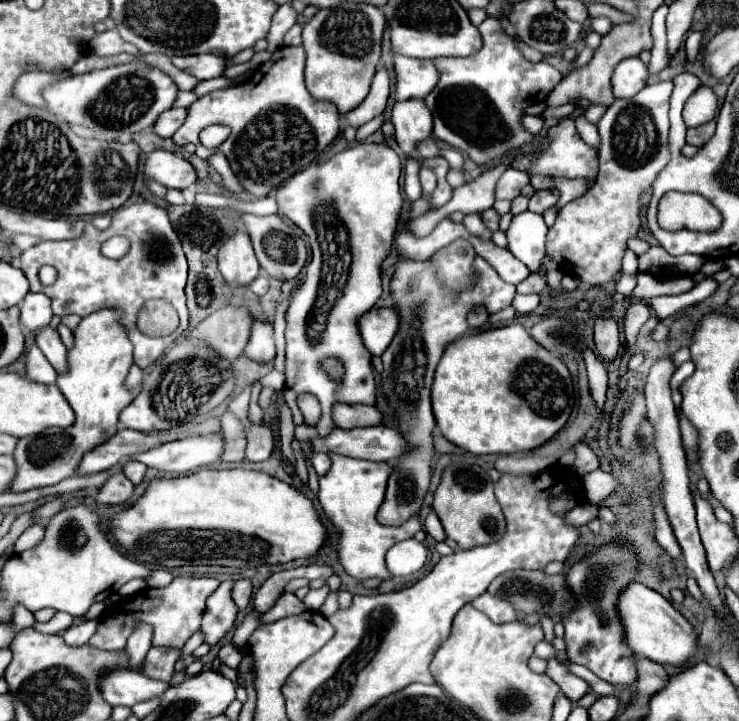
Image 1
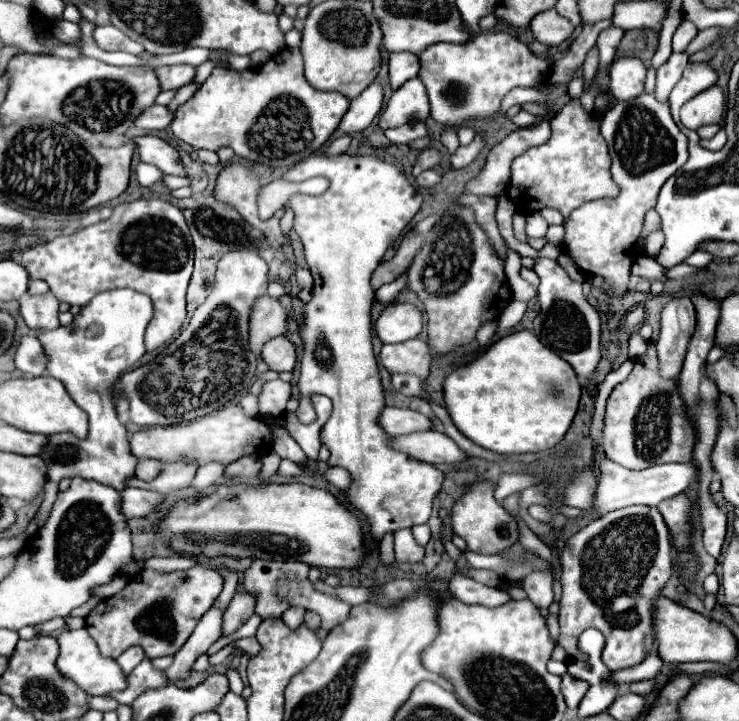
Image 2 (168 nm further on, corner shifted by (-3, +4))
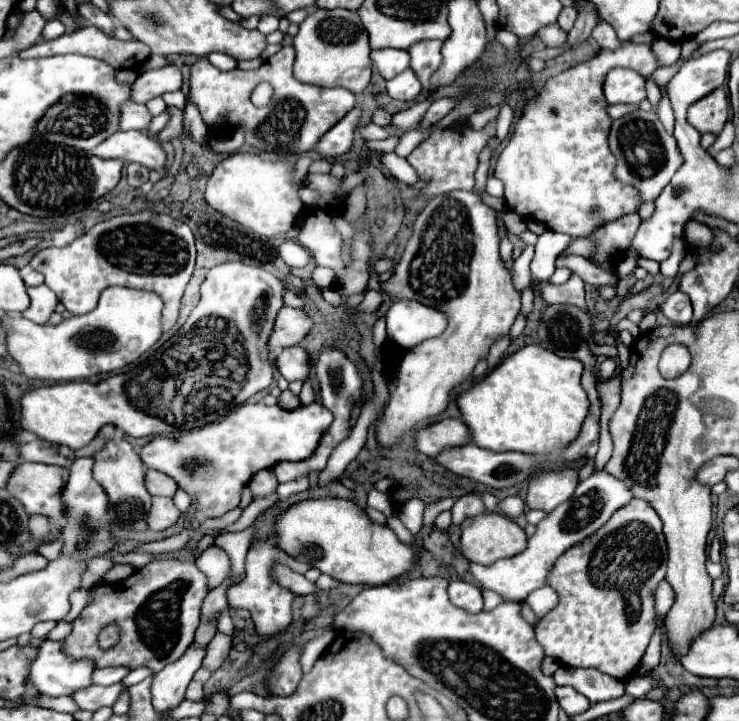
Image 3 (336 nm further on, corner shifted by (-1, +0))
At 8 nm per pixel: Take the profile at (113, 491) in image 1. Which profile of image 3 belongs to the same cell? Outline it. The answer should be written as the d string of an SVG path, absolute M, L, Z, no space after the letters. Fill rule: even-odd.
M153 496L153 504L151 504L151 510L149 510L149 528L151 530L165 530L165 528L169 528L171 524L177 522L181 512L171 502L173 502L171 498ZM171 506L173 506L173 522L171 522Z

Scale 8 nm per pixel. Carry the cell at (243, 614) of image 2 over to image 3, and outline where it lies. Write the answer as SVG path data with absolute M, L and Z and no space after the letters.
M217 632L213 636L213 640L209 642L209 646L207 646L207 654L205 654L203 666L207 666L209 670L217 670L223 664L223 660L227 658L231 648L233 648L233 636Z

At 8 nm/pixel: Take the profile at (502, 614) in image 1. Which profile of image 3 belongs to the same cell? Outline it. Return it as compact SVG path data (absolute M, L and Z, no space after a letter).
M453 580L449 584L449 590L447 590L451 602L457 606L457 608L463 608L467 612L481 612L483 610L483 596L481 596L481 590L467 584L467 582L461 582L461 580Z

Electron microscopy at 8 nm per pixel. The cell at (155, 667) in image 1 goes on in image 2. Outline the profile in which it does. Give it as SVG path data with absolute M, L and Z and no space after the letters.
M145 658L135 672L131 672L127 676L127 688L121 692L109 692L105 696L117 700L119 704L131 704L141 692L145 692L147 688L163 688L167 686L167 676L163 676L163 670L155 670L151 666L151 660Z

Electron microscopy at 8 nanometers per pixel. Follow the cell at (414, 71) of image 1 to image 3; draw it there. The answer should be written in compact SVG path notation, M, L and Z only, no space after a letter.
M385 48L385 50L373 50L371 60L379 74L385 80L391 80L393 76L405 72L409 68L409 54L405 50L395 50L395 48Z

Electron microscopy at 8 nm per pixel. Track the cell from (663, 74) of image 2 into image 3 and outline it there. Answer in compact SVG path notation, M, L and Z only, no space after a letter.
M661 86L661 100L657 104L657 116L663 122L665 130L667 132L673 132L673 122L675 120L673 120L673 110L671 110L671 102L667 98L667 88L665 86Z

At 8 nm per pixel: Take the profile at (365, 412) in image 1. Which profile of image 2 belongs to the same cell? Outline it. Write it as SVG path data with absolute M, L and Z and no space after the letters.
M385 408L381 416L381 424L391 436L405 436L413 432L433 430L433 422L429 416L419 414L415 410L401 410L401 408Z

